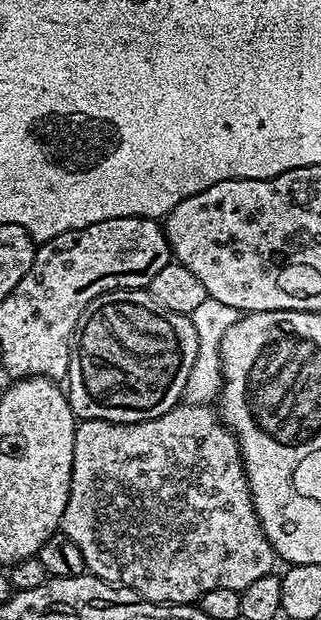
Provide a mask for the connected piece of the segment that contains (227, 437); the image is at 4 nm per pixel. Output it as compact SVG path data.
M182 403L160 417L139 423L109 423L103 419L81 420L74 429L70 496L64 509L60 531L61 534L72 537L72 541L76 541L80 553L84 553L89 574L95 575L97 579L114 583L118 587L131 587L148 601L157 603L197 604L198 600L204 597L204 593L209 593L211 589L232 589L241 593L248 585L252 585L252 581L275 570L276 556L254 508L254 498L248 485L246 464L242 462L242 450L238 447L238 439L222 422L219 412L210 405L201 407Z

